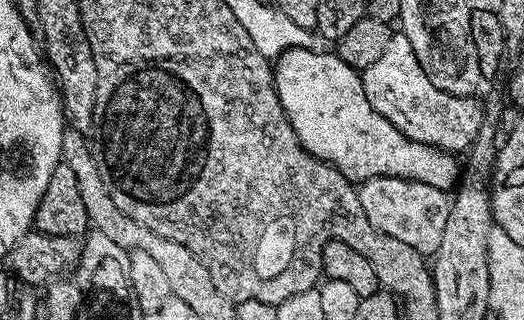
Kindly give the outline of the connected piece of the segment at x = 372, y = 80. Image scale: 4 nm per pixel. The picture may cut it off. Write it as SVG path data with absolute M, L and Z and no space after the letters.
M393 33L383 56L361 74L361 83L367 92L367 100L371 100L371 108L375 108L379 116L391 120L403 136L419 144L465 152L479 136L485 119L482 103L477 103L478 99L473 96L460 98L435 88L435 84L427 80L419 60L415 60L415 48L411 48L411 40L407 40L405 34Z

